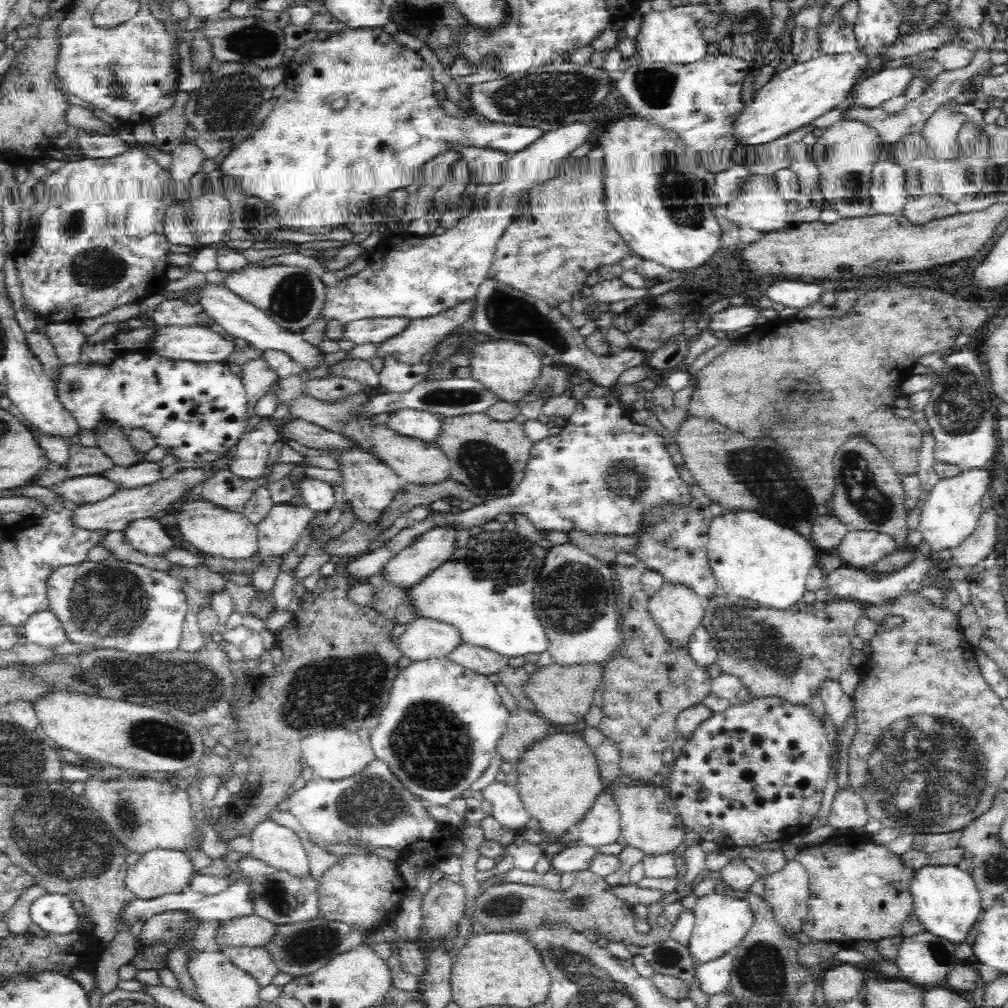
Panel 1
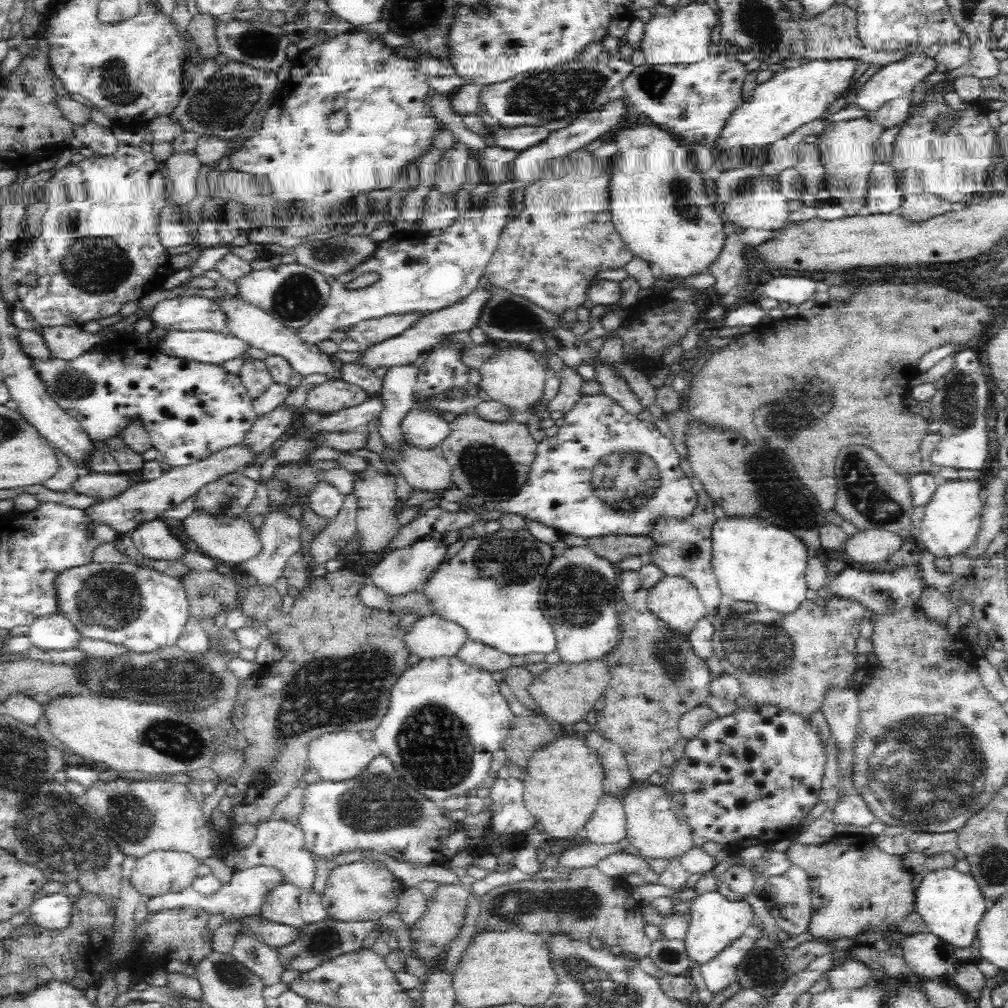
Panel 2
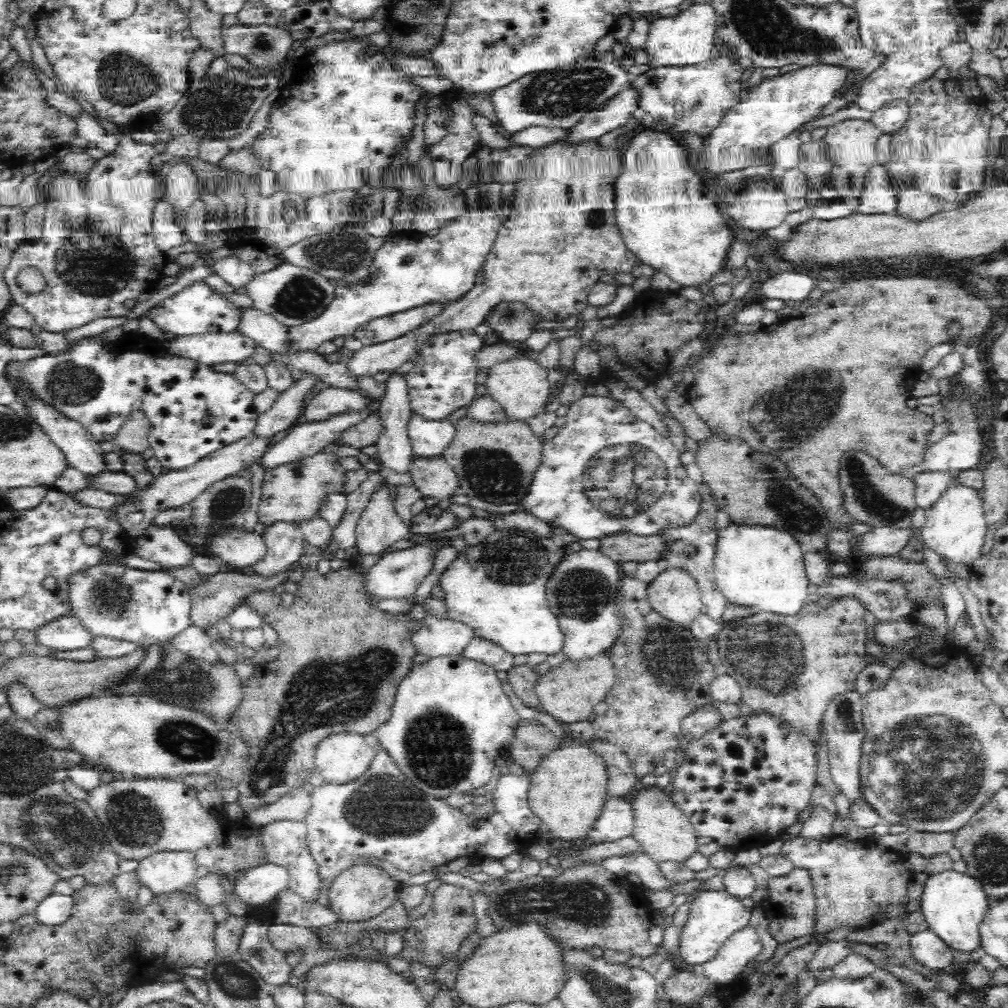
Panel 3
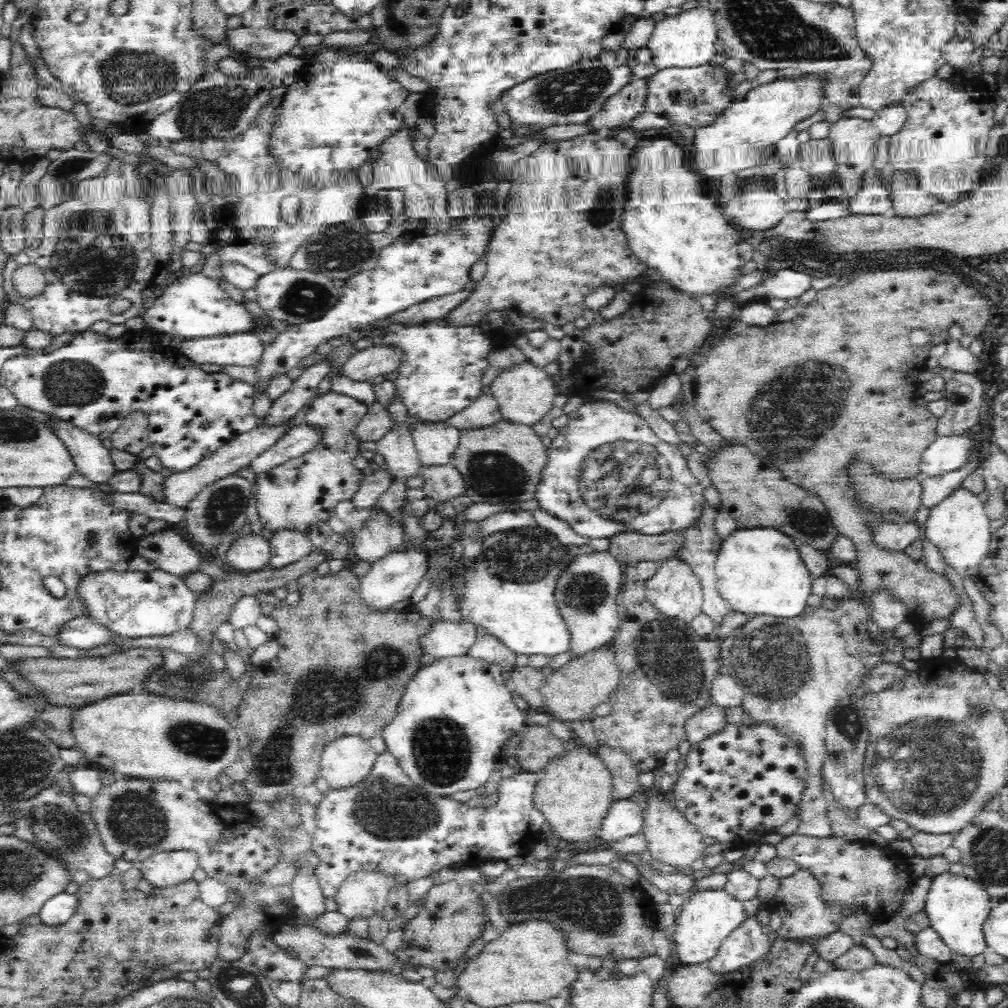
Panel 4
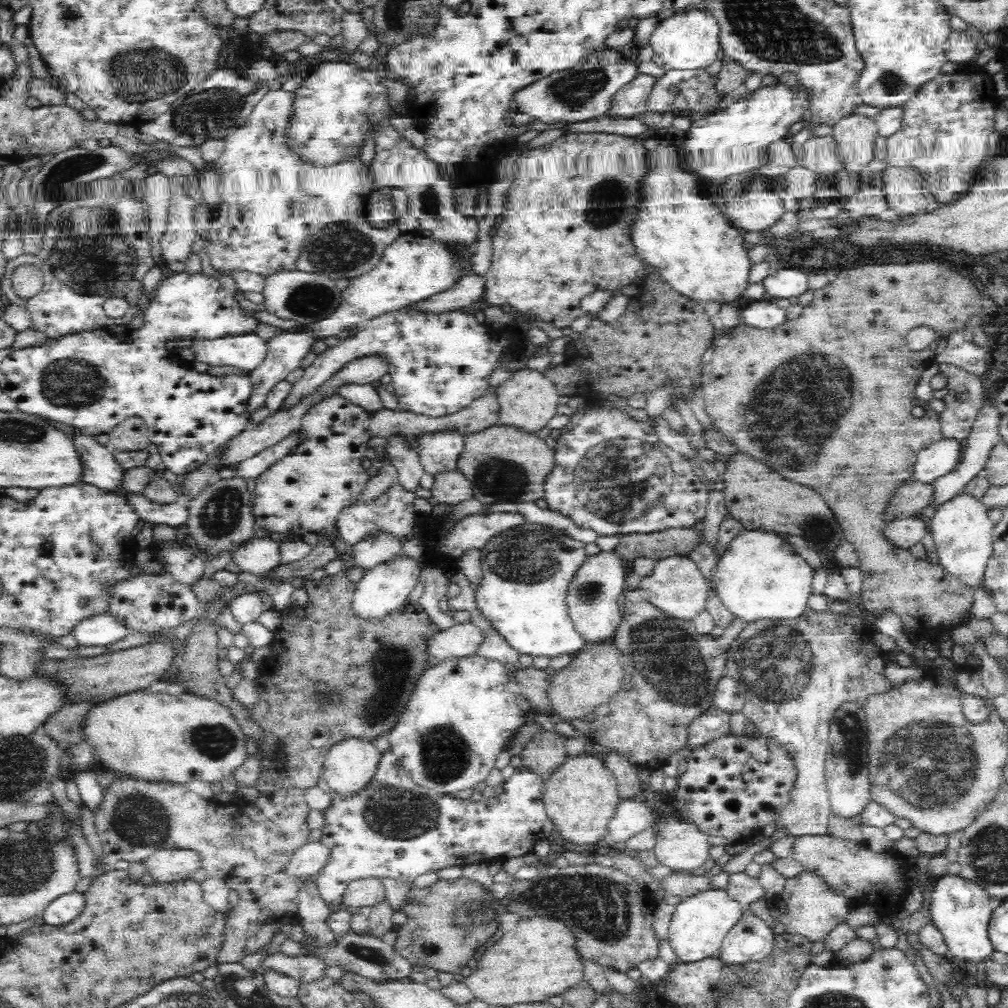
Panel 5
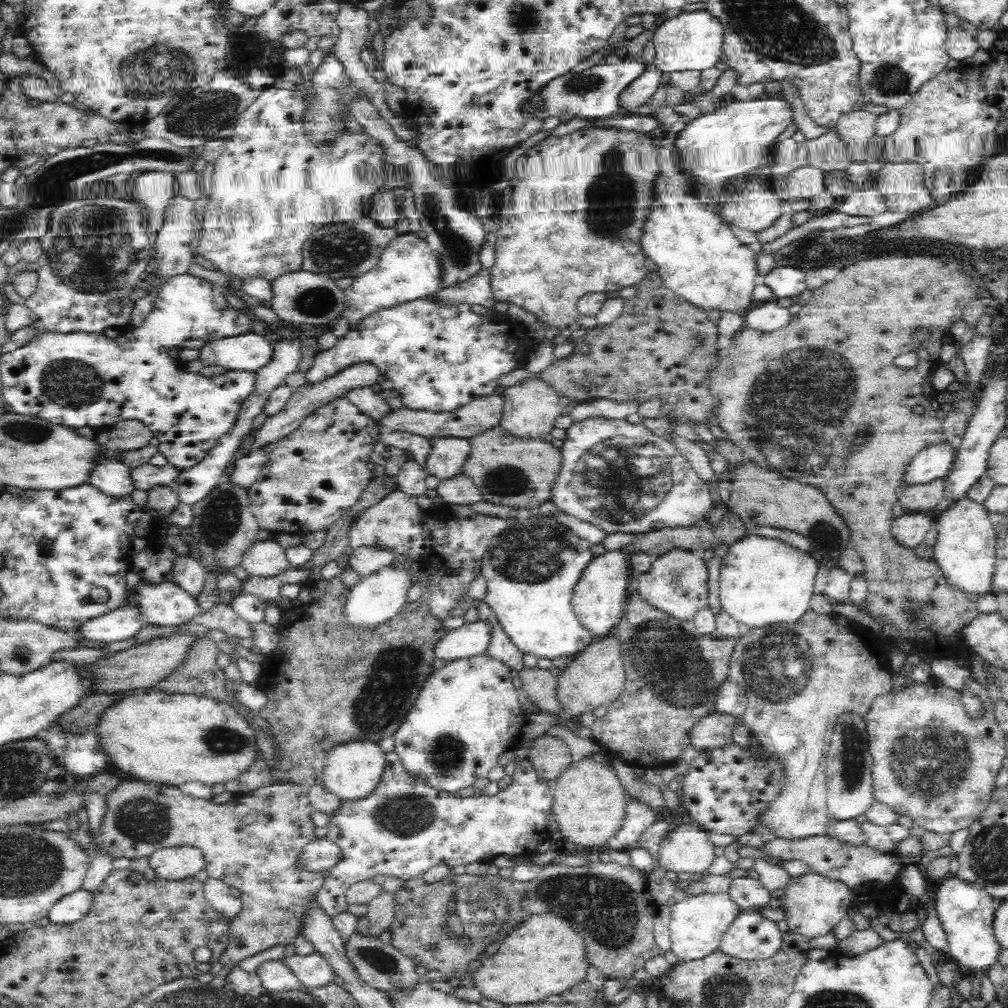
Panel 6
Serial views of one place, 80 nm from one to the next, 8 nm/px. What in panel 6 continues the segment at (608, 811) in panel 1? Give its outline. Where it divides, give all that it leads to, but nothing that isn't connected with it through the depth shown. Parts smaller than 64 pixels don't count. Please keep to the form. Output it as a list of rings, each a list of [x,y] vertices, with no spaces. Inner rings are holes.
[[[630,798],[628,806],[626,806],[626,820],[616,834],[616,840],[625,846],[625,850],[636,849],[642,834],[658,819],[657,812],[641,802],[639,803],[636,799]]]

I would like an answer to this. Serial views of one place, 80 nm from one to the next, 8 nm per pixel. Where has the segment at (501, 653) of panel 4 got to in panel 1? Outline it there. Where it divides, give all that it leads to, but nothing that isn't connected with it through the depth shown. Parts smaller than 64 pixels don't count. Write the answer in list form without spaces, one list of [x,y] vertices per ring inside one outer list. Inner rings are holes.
[[[466,643],[458,646],[448,658],[486,676],[497,674],[499,670],[509,665],[508,661],[510,660],[508,656],[497,654],[488,648]]]

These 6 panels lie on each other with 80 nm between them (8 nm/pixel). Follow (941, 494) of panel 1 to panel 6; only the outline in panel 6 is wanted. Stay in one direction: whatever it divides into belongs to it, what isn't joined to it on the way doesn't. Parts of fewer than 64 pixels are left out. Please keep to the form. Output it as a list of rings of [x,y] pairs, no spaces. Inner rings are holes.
[[[969,498],[960,499],[954,502],[944,512],[939,514],[935,521],[937,529],[937,540],[933,545],[933,557],[940,567],[942,576],[946,582],[956,590],[968,595],[992,593],[992,578],[996,564],[996,531],[995,527],[988,520],[988,512],[982,504],[976,504]]]

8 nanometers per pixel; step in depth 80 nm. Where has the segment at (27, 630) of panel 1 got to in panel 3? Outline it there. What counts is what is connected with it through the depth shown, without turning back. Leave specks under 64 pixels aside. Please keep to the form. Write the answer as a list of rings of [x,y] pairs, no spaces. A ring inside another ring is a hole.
[[[74,615],[63,616],[57,622],[34,632],[34,635],[36,635],[38,645],[49,647],[55,651],[90,648],[95,637],[91,630]]]

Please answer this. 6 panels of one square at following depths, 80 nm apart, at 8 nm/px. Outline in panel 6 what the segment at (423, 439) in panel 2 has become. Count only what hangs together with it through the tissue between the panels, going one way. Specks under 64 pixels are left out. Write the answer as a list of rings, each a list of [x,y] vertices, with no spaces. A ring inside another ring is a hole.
[[[430,438],[432,452],[426,458],[426,468],[441,481],[463,474],[464,462],[470,458],[470,441],[466,438]]]

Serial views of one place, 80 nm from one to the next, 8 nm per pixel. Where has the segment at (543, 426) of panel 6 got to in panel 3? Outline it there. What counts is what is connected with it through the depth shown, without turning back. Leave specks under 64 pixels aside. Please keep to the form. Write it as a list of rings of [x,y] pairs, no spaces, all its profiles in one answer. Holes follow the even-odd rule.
[[[523,353],[504,362],[494,363],[488,368],[487,380],[481,391],[492,396],[501,405],[508,420],[522,423],[545,412],[544,408],[550,402],[550,394],[552,394],[547,369],[542,368],[534,358]]]

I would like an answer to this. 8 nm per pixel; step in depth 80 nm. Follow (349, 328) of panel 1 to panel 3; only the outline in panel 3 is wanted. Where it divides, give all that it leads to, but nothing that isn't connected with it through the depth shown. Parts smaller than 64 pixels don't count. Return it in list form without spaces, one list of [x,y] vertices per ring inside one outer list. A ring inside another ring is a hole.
[[[446,303],[423,304],[401,313],[392,314],[392,316],[370,320],[354,332],[354,337],[358,338],[363,346],[388,342],[440,316],[447,305]]]

